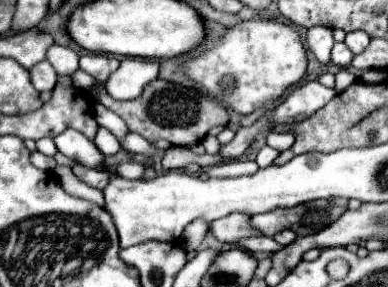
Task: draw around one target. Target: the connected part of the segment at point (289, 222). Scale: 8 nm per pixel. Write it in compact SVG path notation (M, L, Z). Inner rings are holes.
M346 199L314 201L292 209L274 209L270 213L250 217L250 225L266 237L274 237L278 231L292 229L296 235L310 235L332 221L336 221L348 207Z

